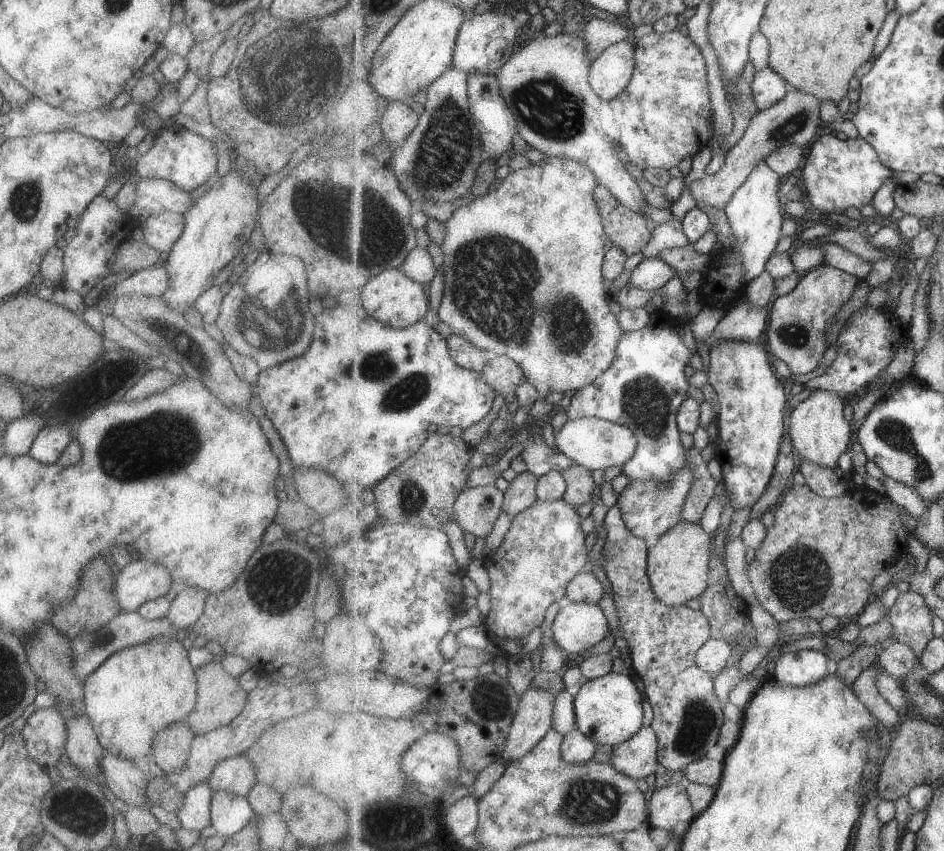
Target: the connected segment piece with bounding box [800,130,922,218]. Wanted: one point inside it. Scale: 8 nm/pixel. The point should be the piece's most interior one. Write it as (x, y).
(840, 176)

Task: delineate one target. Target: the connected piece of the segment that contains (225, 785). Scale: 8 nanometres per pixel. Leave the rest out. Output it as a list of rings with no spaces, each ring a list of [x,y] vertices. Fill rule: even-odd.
[[[237,754],[218,762],[206,780],[211,791],[223,790],[246,796],[256,783],[255,768],[245,754]]]

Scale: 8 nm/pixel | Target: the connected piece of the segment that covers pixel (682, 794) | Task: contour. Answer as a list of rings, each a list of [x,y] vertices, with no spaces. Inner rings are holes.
[[[686,782],[653,788],[648,794],[650,817],[648,827],[674,831],[681,822],[689,822],[697,815],[687,792]]]

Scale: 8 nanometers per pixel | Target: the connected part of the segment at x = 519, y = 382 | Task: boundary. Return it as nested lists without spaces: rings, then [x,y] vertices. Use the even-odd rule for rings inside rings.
[[[493,355],[481,373],[487,382],[502,395],[516,393],[519,386],[523,386],[523,382],[527,381],[519,363],[503,355]]]

